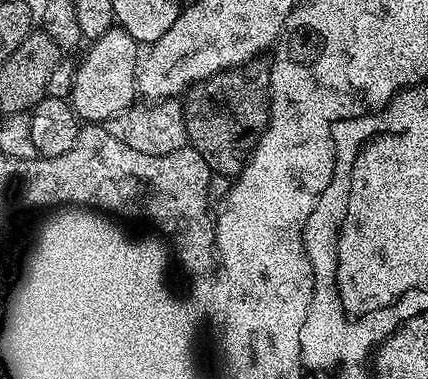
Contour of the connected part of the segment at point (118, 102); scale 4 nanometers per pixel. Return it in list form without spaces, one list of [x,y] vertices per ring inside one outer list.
[[[115,26],[108,30],[108,34],[104,34],[99,40],[93,41],[85,49],[86,57],[83,58],[82,64],[77,65],[74,73],[74,85],[72,86],[72,94],[68,98],[74,113],[79,121],[89,122],[101,125],[107,120],[111,120],[116,114],[120,114],[125,108],[129,108],[136,100],[136,77],[140,67],[140,44],[134,40],[131,34],[128,34],[124,28]]]

